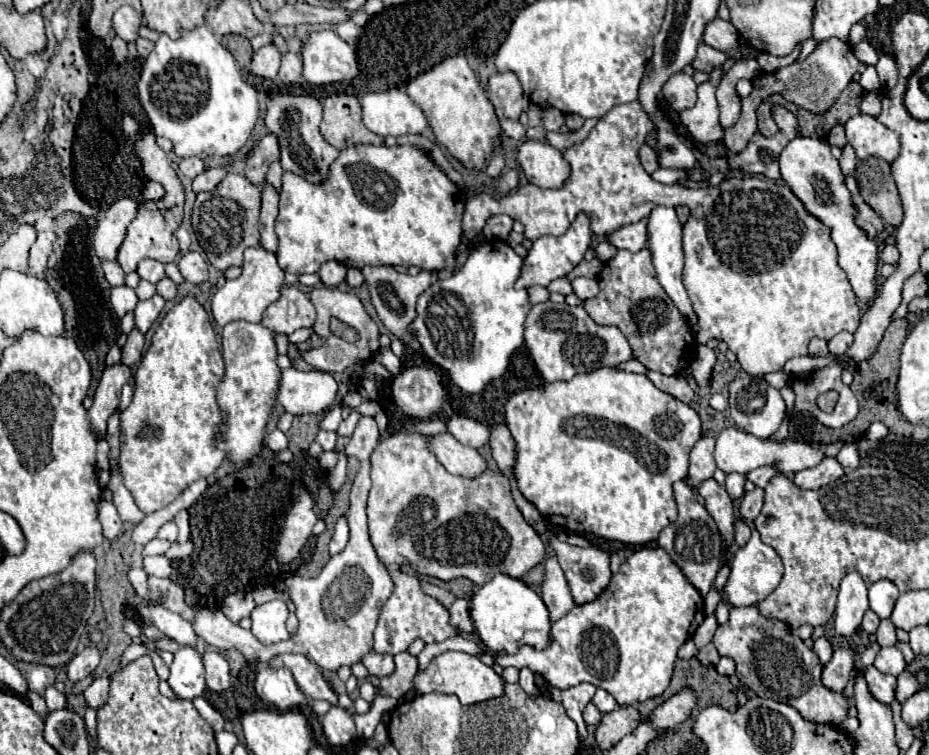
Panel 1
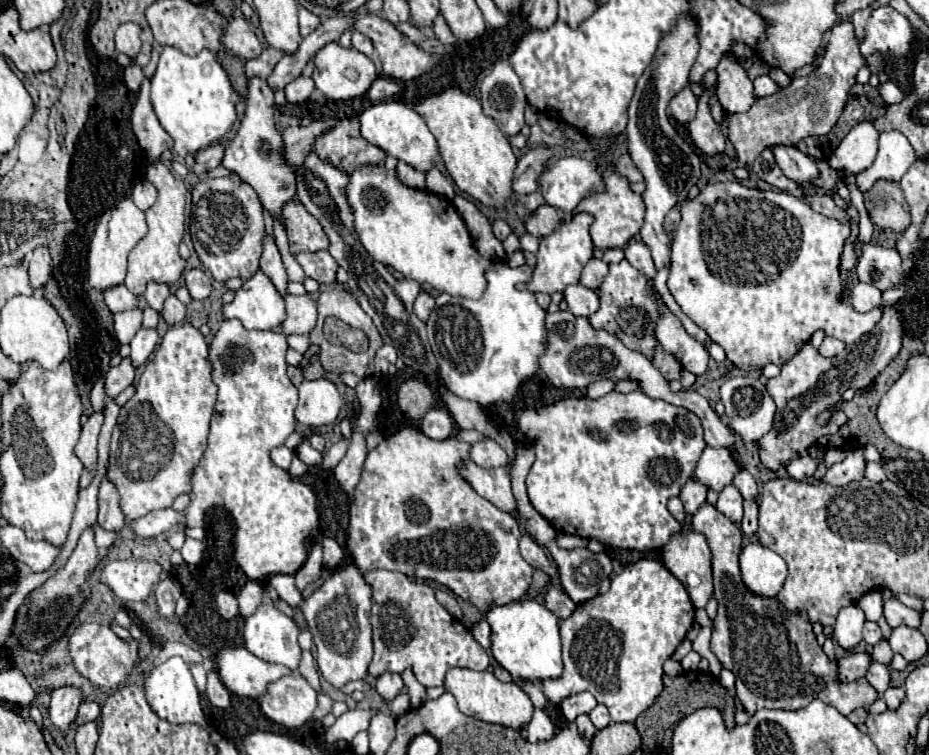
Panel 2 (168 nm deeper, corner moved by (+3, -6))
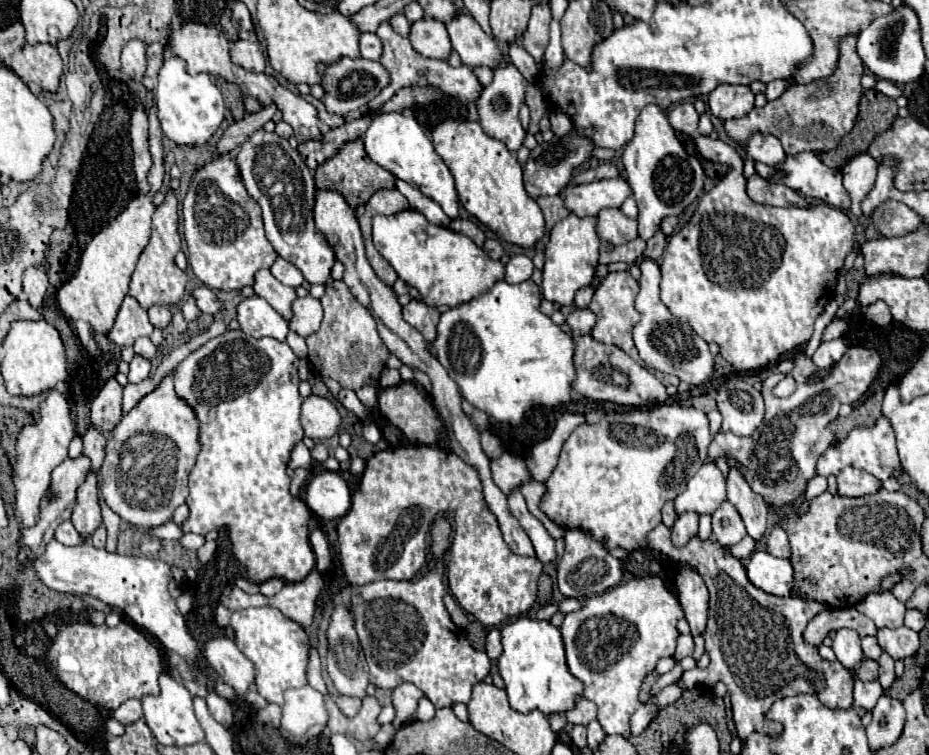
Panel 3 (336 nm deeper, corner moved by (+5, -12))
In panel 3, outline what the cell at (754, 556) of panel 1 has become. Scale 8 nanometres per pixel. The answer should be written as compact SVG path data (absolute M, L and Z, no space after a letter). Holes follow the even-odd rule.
M756 550L746 564L750 582L774 596L790 596L794 586L794 568L790 560L776 558L764 550Z

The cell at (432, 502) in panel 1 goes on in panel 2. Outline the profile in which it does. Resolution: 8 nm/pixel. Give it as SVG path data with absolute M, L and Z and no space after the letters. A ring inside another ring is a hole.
M402 426L396 434L384 438L376 450L368 452L362 480L356 486L356 498L350 506L348 550L364 574L384 568L402 572L410 578L436 580L464 600L470 600L484 614L492 598L500 598L500 602L522 598L530 586L534 568L520 554L518 544L522 532L518 520L478 496L468 482L460 478L458 462L466 456L466 442L458 442L452 436L446 440L432 440L414 426Z

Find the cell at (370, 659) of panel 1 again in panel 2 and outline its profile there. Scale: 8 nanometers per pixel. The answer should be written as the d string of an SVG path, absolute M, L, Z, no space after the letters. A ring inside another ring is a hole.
M384 672L376 678L376 692L386 700L392 700L400 692L402 686L404 686L404 682L402 682L400 674L394 674L394 672Z

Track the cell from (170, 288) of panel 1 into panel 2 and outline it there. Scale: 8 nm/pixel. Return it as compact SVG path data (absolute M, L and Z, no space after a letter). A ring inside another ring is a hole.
M170 294L166 300L164 300L164 306L162 306L162 318L168 322L168 324L180 324L184 320L184 314L186 314L186 306L174 296Z

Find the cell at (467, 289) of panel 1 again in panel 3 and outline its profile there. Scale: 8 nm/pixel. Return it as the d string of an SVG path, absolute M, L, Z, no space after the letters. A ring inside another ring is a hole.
M502 280L478 298L440 316L438 338L434 340L440 364L450 372L462 396L496 422L518 426L524 420L524 414L534 406L554 408L572 402L572 382L576 380L574 340L540 312L540 302L540 288L532 280L514 286Z

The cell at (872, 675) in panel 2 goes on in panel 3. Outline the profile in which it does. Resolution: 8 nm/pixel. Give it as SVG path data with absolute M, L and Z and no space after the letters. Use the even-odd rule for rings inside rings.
M854 680L854 708L864 708L864 710L872 710L874 704L878 702L882 694L880 682L862 682L862 680Z

